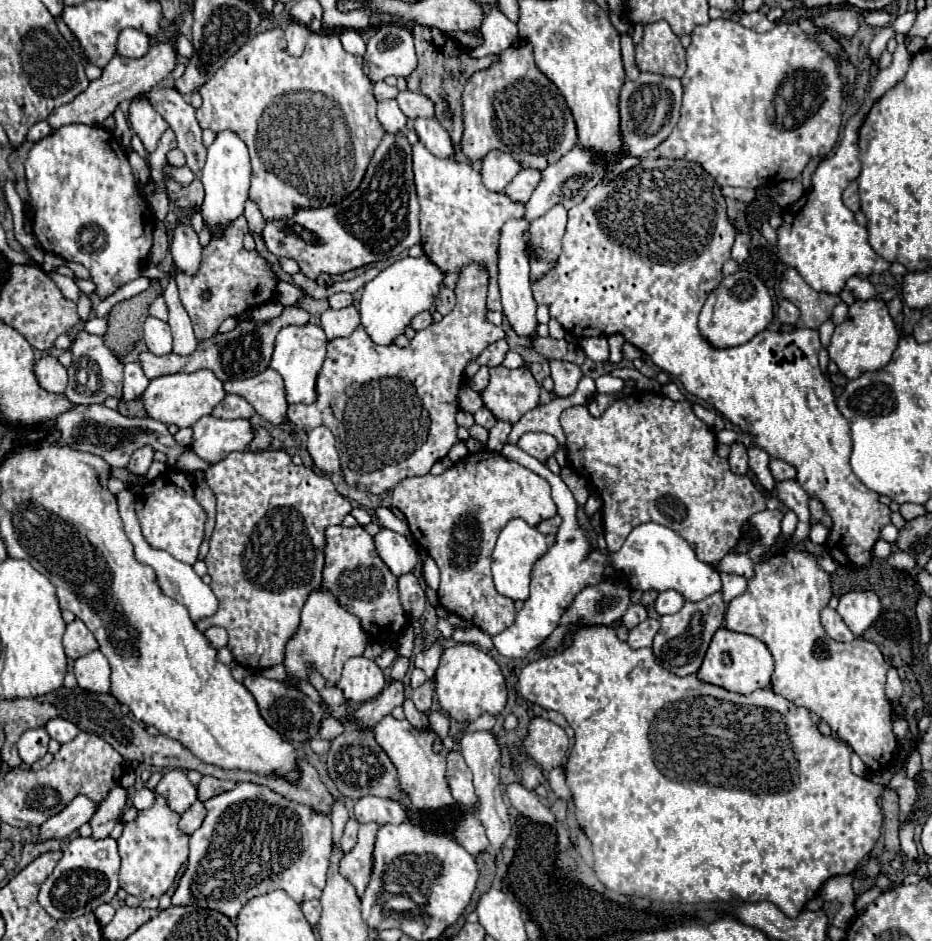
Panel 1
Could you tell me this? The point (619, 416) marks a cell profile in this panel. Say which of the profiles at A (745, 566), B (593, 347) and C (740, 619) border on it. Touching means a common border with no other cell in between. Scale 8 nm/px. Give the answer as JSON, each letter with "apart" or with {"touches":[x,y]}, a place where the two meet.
{"A":{"touches":[722,557]},"B":"apart","C":{"touches":[755,512]}}

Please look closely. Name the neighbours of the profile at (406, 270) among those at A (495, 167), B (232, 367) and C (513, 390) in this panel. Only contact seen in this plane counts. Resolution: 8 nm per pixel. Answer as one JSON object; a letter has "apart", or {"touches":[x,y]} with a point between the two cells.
{"A":"apart","B":"apart","C":"apart"}

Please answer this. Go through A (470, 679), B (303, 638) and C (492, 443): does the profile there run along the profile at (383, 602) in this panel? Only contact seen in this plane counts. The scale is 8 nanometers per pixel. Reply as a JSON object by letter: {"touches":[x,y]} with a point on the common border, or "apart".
{"A":"apart","B":{"touches":[347,611]},"C":"apart"}

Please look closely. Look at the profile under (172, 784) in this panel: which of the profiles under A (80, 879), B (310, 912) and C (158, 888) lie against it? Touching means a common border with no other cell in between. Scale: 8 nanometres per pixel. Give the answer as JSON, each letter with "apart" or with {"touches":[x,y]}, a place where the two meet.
{"A":"apart","B":"apart","C":{"touches":[168,805]}}

